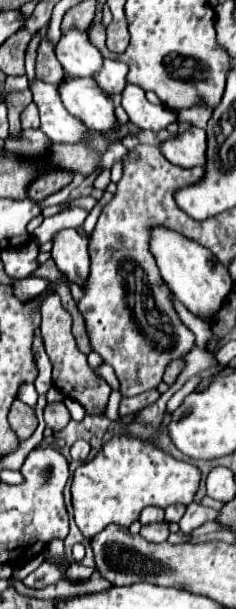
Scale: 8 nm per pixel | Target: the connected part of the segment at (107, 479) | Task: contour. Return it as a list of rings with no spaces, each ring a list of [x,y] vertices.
[[[115,437],[91,461],[81,463],[73,473],[71,495],[75,523],[87,539],[93,539],[109,523],[129,527],[147,505],[169,507],[173,503],[189,505],[199,485],[199,469],[177,461],[153,445],[139,439]]]

